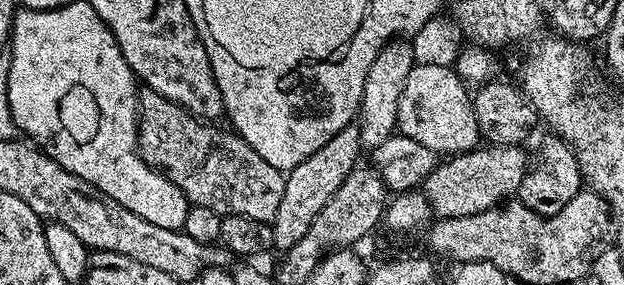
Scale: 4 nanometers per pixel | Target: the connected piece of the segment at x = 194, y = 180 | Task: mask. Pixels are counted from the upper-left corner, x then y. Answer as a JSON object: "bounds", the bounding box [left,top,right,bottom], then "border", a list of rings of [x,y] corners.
{"bounds":[138,87,285,221],"border":[[[149,87],[139,92],[138,109],[139,157],[173,182],[173,186],[180,188],[188,202],[209,206],[209,210],[222,217],[241,214],[245,218],[274,221],[277,206],[281,206],[281,194],[285,194],[285,176],[280,169],[269,166],[269,162],[253,150],[253,146],[246,144],[234,131],[219,128],[223,126],[215,122],[200,120],[193,113],[186,112],[183,105],[174,104],[169,98],[161,98],[161,94]]]}

